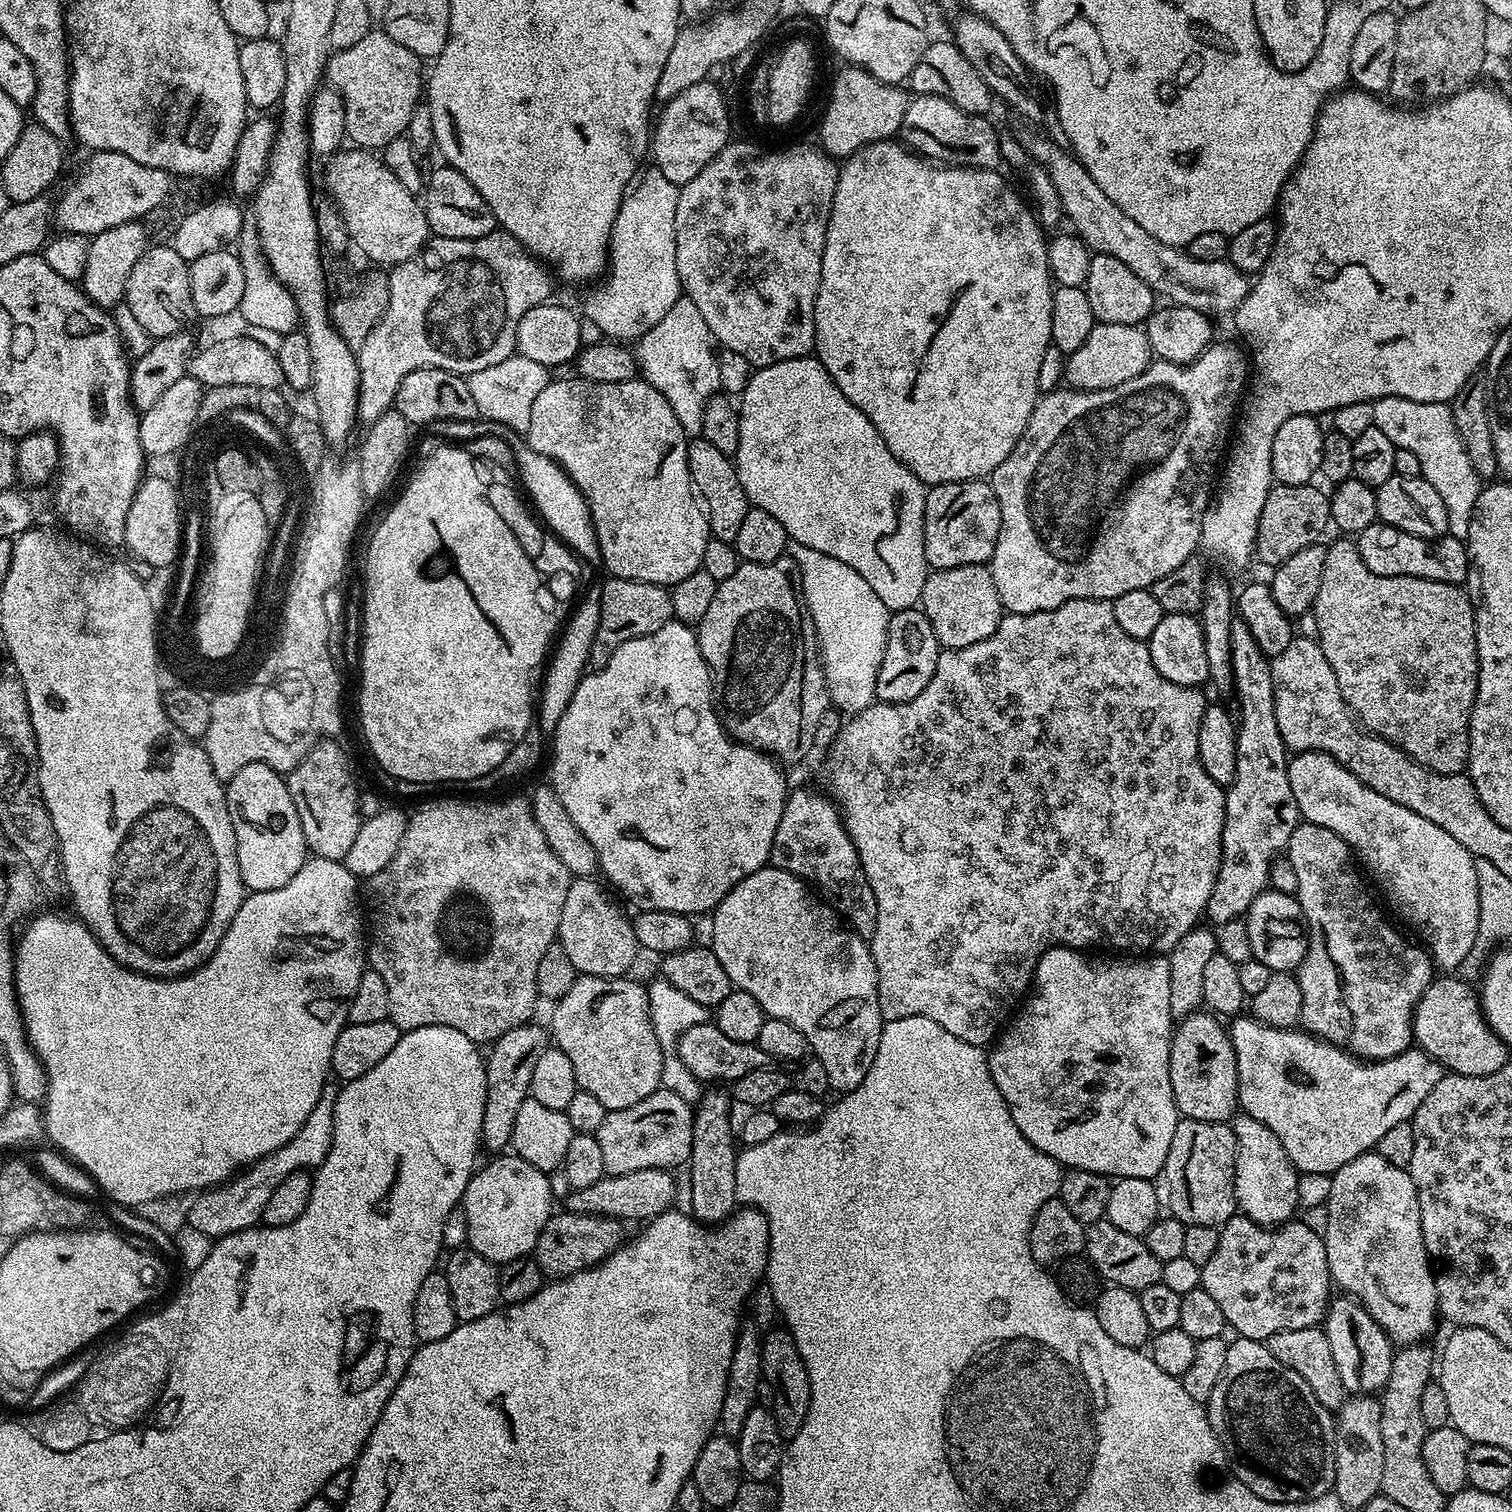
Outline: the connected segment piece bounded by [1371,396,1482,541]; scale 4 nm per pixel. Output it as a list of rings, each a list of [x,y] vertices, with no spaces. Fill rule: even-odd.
[[[1387,396],[1381,400],[1371,401],[1373,406],[1372,427],[1382,430],[1396,448],[1410,450],[1418,457],[1420,476],[1434,486],[1435,493],[1442,498],[1448,519],[1447,535],[1467,541],[1470,534],[1470,518],[1474,514],[1474,502],[1482,481],[1470,466],[1466,446],[1454,426],[1454,414],[1448,404],[1438,402],[1410,402],[1410,398]]]

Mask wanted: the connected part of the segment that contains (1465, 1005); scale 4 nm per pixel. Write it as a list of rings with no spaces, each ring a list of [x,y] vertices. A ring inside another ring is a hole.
[[[1444,974],[1441,978],[1433,979],[1431,986],[1427,988],[1426,991],[1422,994],[1422,998],[1418,1002],[1418,1006],[1416,1007],[1416,1013],[1412,1015],[1412,1039],[1414,1041],[1415,1047],[1420,1048],[1425,1052],[1427,1056],[1432,1056],[1444,1069],[1446,1069],[1449,1073],[1455,1074],[1457,1076],[1485,1076],[1486,1074],[1494,1074],[1494,1070],[1502,1070],[1502,1066],[1504,1064],[1509,1063],[1510,1060],[1510,1049],[1506,1047],[1505,1044],[1494,1034],[1494,1030],[1492,1027],[1488,1025],[1487,1022],[1484,1021],[1484,1012],[1480,1009],[1480,997],[1478,995],[1477,989],[1475,987],[1472,988],[1467,979],[1459,978],[1460,980],[1455,980],[1455,975],[1452,974]]]

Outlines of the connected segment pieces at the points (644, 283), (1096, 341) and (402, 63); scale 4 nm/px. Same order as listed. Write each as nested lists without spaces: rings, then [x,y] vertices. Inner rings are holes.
[[[655,166],[647,167],[620,204],[619,212],[612,227],[609,244],[608,280],[602,285],[595,283],[590,289],[582,306],[583,317],[599,329],[601,335],[616,342],[632,342],[658,324],[680,300],[683,288],[677,270],[677,231],[674,217],[677,213],[679,185],[676,185]]]
[[[1098,322],[1090,330],[1086,342],[1082,342],[1078,350],[1067,353],[1063,383],[1067,387],[1078,389],[1079,392],[1110,390],[1110,386],[1122,386],[1122,382],[1138,378],[1138,374],[1142,374],[1142,370],[1146,370],[1153,360],[1148,335],[1144,333],[1141,325],[1122,326]]]
[[[373,30],[360,39],[355,46],[333,51],[328,57],[326,80],[340,95],[346,110],[346,136],[357,148],[383,150],[394,138],[405,135],[410,126],[410,114],[422,103],[422,93],[426,88],[426,72],[420,69],[422,60],[410,49],[394,42],[390,34],[383,30]]]

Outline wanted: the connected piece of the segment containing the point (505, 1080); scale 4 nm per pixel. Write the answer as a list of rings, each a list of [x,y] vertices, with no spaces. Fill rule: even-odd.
[[[529,1022],[518,1026],[514,1030],[506,1030],[502,1038],[498,1038],[491,1045],[487,1053],[484,1069],[486,1070],[486,1110],[482,1114],[482,1130],[480,1138],[485,1149],[489,1148],[489,1153],[500,1154],[511,1145],[512,1131],[514,1130],[514,1118],[518,1115],[518,1109],[522,1102],[529,1099],[528,1087],[530,1086],[530,1077],[534,1074],[534,1062],[538,1062],[538,1054],[542,1054],[550,1047],[550,1036],[547,1031],[544,1032],[536,1025],[536,1022]]]

